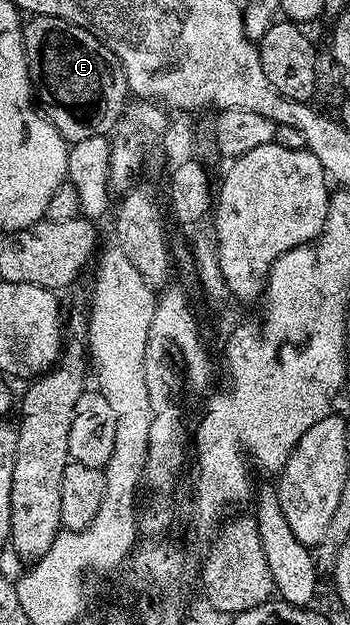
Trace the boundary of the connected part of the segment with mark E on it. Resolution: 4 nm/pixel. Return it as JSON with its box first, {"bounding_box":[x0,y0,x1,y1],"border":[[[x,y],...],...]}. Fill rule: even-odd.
{"bounding_box":[23,16,129,145],"border":[[[31,16],[23,30],[23,49],[27,55],[27,71],[31,73],[34,95],[45,109],[47,119],[55,125],[68,145],[81,142],[81,138],[110,137],[114,133],[129,103],[129,89],[121,62],[113,50],[109,50],[109,46],[101,43],[87,28],[68,20],[56,16]]]}

